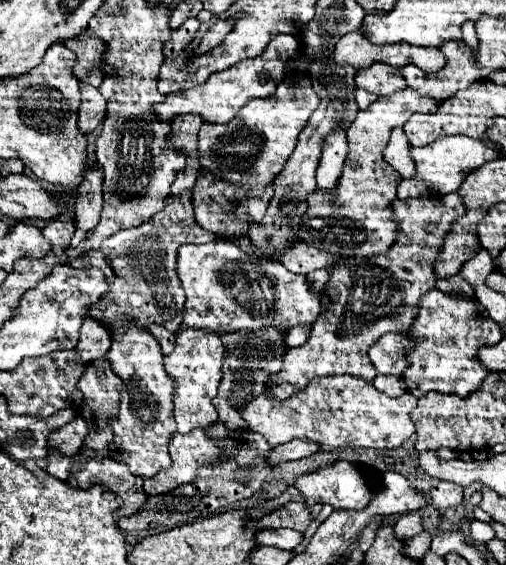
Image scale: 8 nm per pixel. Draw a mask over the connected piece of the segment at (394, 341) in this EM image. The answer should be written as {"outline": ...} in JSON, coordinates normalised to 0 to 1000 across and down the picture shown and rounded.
{"outline":[[[765,589],[729,618],[729,632],[749,660],[792,664],[808,646],[804,618],[820,618],[820,604],[804,589]]]}

